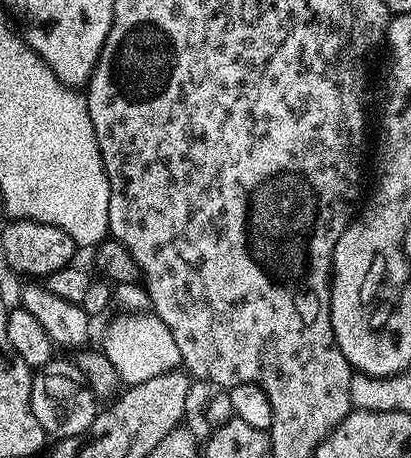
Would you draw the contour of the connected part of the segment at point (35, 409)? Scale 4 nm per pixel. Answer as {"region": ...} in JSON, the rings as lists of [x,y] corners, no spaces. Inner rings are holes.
{"region":[[[54,359],[40,367],[32,382],[32,414],[48,437],[60,440],[86,433],[93,425],[94,416],[99,412],[96,394],[90,389],[76,363]]]}

